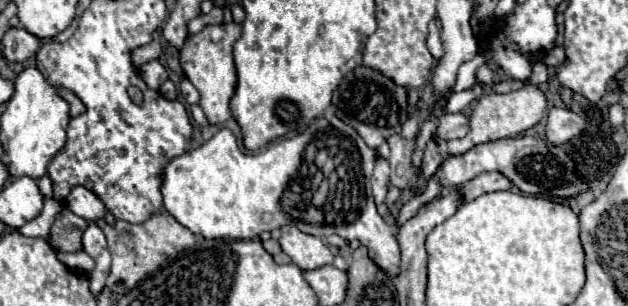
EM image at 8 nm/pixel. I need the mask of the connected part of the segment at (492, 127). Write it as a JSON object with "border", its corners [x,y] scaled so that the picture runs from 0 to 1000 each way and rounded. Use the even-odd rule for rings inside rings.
{"border":[[[838,271],[831,291],[806,304],[806,310],[793,310],[793,304],[768,310],[758,330],[755,356],[748,363],[748,428],[745,428],[745,441],[739,454],[713,461],[713,500],[717,507],[736,507],[761,467],[822,448],[825,435],[850,415],[854,408],[854,337],[869,337],[869,310],[850,271]]]}

